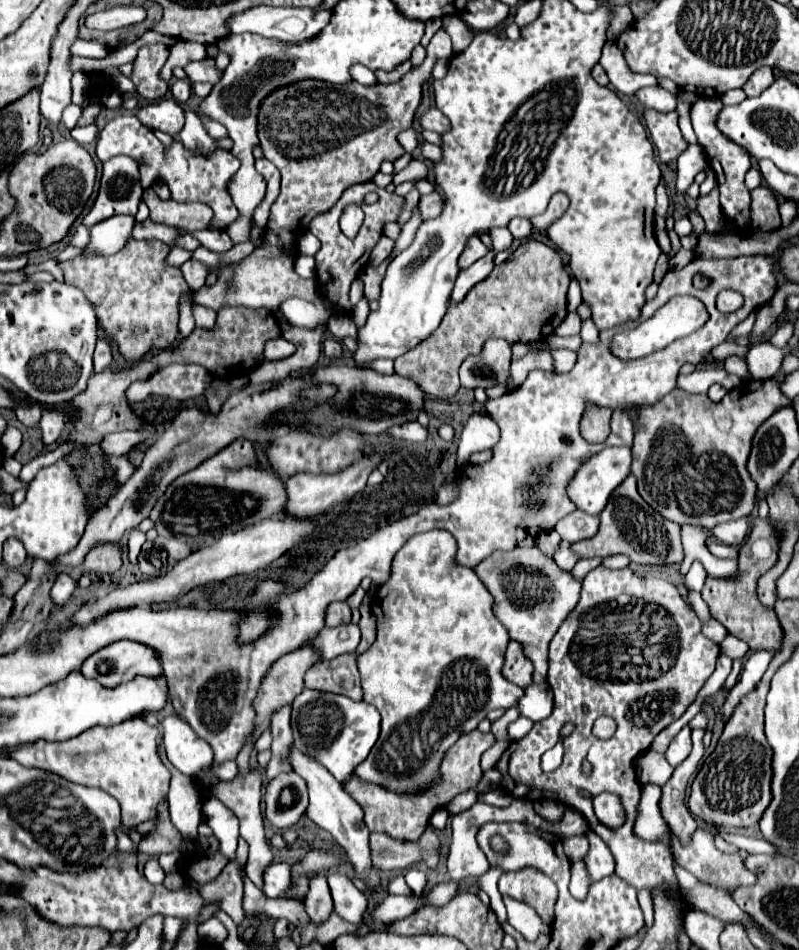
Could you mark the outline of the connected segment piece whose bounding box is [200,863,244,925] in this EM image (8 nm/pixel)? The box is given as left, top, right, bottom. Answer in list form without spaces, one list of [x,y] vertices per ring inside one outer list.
[[[228,863],[222,873],[204,883],[200,889],[200,895],[204,903],[218,903],[220,909],[224,909],[236,925],[244,921],[242,911],[242,875],[236,875],[232,869],[232,863]]]

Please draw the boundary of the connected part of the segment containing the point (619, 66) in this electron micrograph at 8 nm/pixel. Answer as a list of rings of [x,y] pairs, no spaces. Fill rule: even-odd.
[[[608,41],[602,49],[602,57],[600,57],[600,65],[604,67],[604,71],[610,77],[610,83],[614,85],[614,89],[618,93],[624,95],[634,95],[638,89],[642,87],[652,87],[658,85],[658,79],[654,75],[638,75],[634,71],[630,71],[630,67],[624,61],[624,55],[620,55],[622,51],[616,47],[616,43]]]

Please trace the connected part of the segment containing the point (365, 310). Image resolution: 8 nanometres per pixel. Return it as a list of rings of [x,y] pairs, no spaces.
[[[363,296],[359,303],[355,306],[354,311],[352,311],[352,319],[357,328],[362,327],[362,325],[364,325],[369,312],[370,308],[368,300],[365,296]]]

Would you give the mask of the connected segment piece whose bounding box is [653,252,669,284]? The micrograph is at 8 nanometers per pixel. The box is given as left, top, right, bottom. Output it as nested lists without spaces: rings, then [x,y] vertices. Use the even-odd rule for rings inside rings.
[[[662,252],[655,267],[653,281],[660,284],[668,269],[668,256]]]

